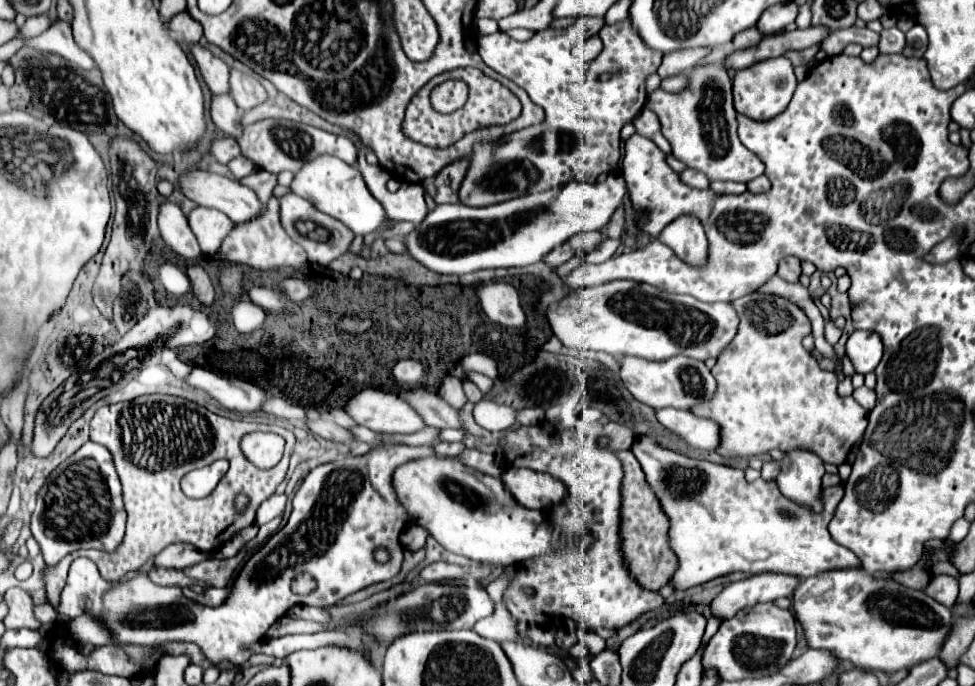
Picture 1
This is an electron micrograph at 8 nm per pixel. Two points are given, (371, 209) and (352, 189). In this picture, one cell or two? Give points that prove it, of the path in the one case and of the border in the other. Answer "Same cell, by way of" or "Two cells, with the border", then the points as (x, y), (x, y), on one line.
Same cell, by way of (361, 200)

